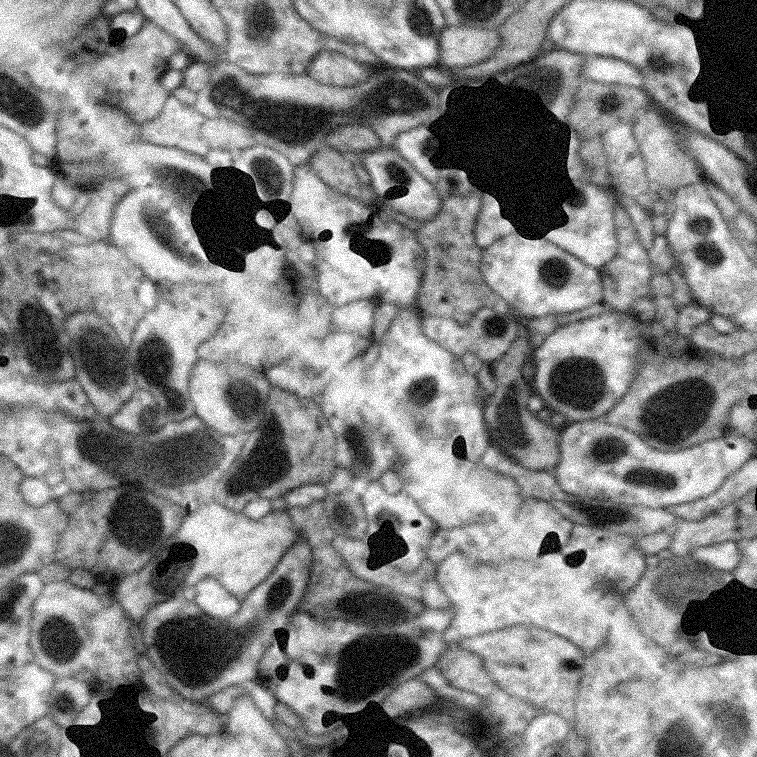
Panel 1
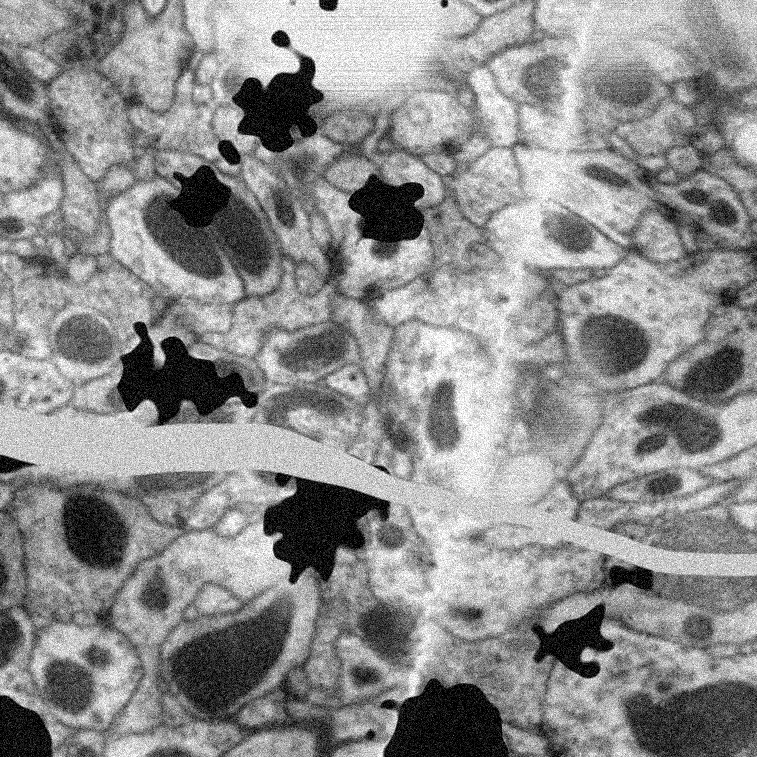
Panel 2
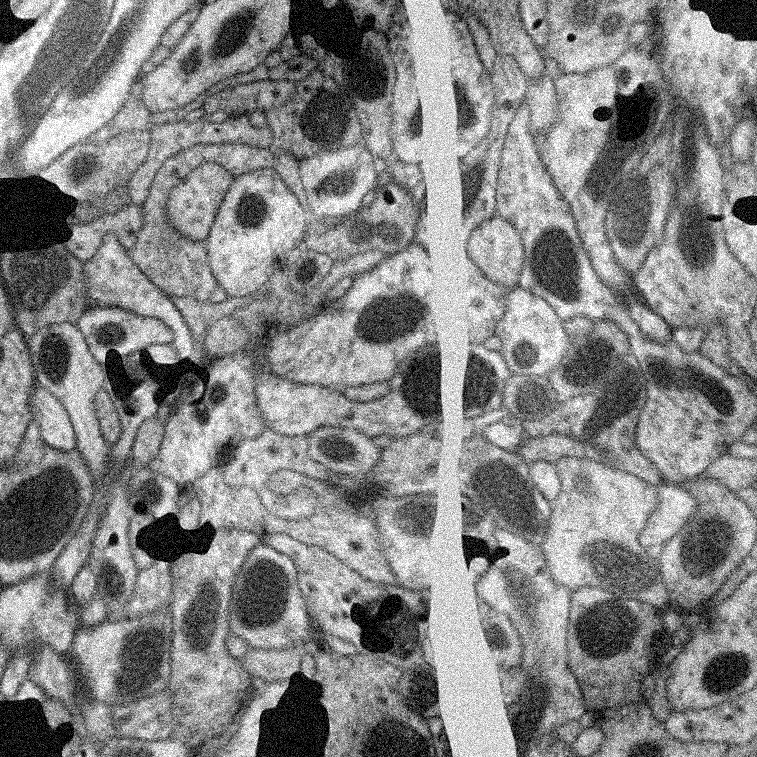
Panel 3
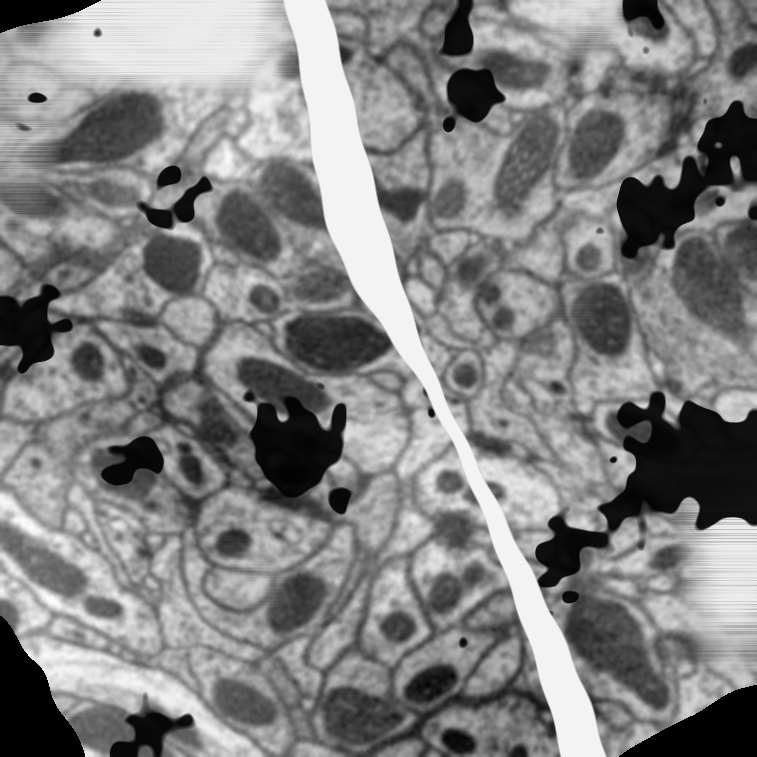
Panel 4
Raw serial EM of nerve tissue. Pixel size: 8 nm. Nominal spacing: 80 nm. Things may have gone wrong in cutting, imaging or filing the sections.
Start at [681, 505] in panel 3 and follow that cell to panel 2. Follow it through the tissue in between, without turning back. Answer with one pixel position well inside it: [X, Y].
[215, 601]

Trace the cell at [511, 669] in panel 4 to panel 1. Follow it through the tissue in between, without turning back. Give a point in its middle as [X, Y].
[333, 69]

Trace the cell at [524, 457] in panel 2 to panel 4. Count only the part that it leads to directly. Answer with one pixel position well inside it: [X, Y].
[190, 321]

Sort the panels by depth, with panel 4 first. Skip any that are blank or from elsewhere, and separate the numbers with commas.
4, 3, 1, 2

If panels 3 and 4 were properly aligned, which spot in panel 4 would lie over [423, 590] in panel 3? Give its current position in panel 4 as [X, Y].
[558, 292]

